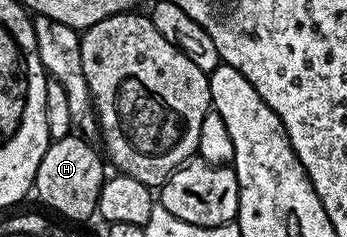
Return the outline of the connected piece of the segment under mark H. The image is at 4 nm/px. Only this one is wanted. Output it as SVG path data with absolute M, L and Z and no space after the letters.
M79 134L53 140L49 143L46 154L42 154L42 162L38 166L35 195L40 195L45 209L53 208L58 215L65 216L68 220L88 220L97 215L98 198L106 179L105 161L101 153L96 153L88 144L91 143Z

